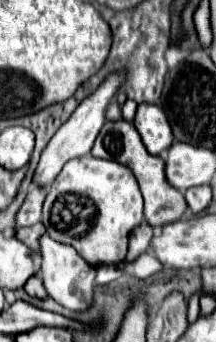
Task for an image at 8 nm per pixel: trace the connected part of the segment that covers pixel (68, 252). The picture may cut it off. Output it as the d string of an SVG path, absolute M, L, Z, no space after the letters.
M46 233L40 237L40 257L42 257L42 265L40 265L40 277L44 281L44 287L48 291L48 295L52 299L56 299L60 305L72 309L72 311L80 311L86 309L92 303L92 287L94 287L94 267L90 267L90 263L86 263L70 245L58 243L54 239L50 239Z

